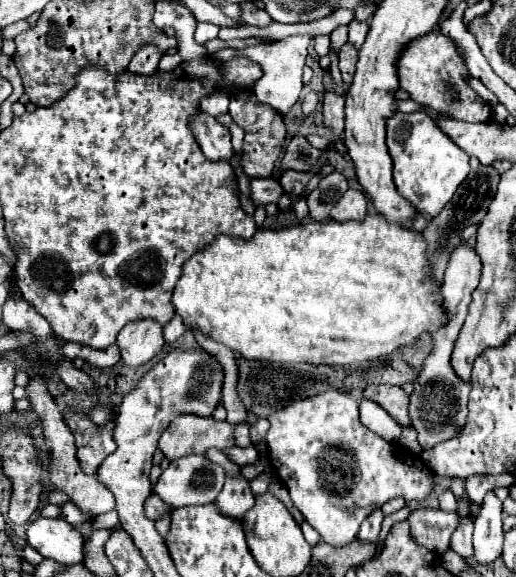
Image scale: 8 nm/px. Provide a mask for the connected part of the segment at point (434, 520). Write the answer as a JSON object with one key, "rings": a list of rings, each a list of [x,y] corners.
{"rings":[[[419,508],[411,512],[407,522],[413,528],[413,538],[417,540],[417,544],[429,548],[431,552],[443,554],[449,550],[451,534],[459,526],[459,514],[433,508]]]}

